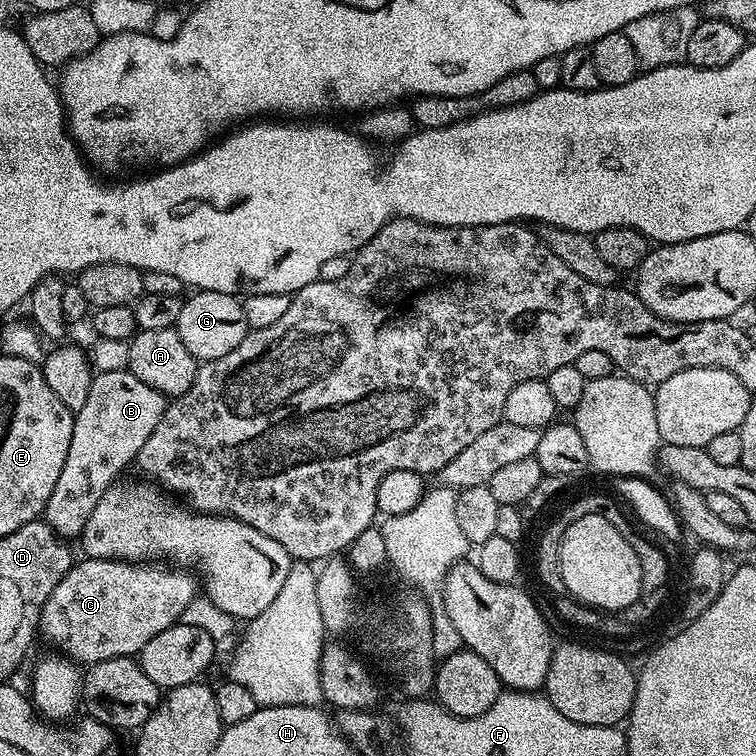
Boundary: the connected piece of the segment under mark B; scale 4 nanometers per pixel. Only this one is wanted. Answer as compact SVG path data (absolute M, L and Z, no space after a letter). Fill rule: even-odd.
M130 371L96 372L92 378L86 406L74 414L74 434L70 438L70 450L66 450L66 463L58 483L50 493L42 518L58 536L79 537L80 531L90 522L98 498L117 483L120 471L135 461L146 446L146 438L154 434L154 426L162 418L166 397L154 386L146 386L134 378Z

